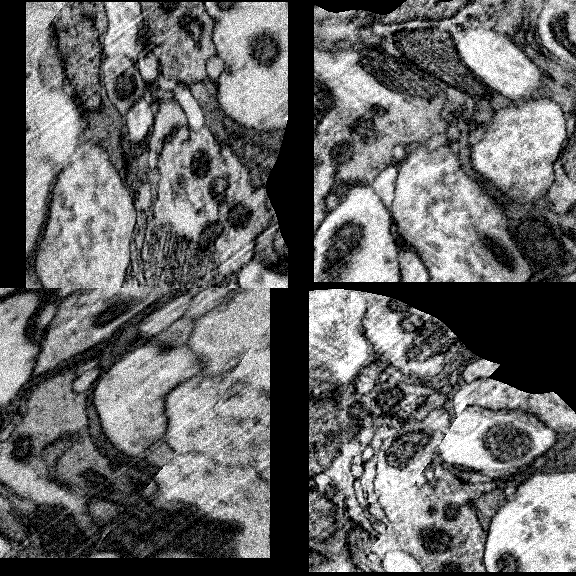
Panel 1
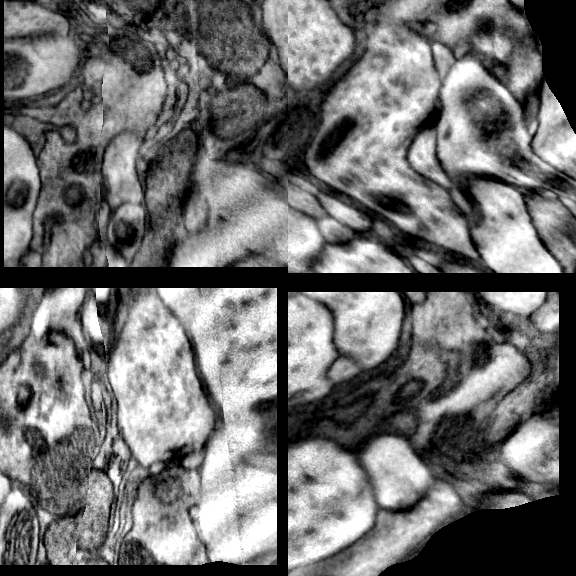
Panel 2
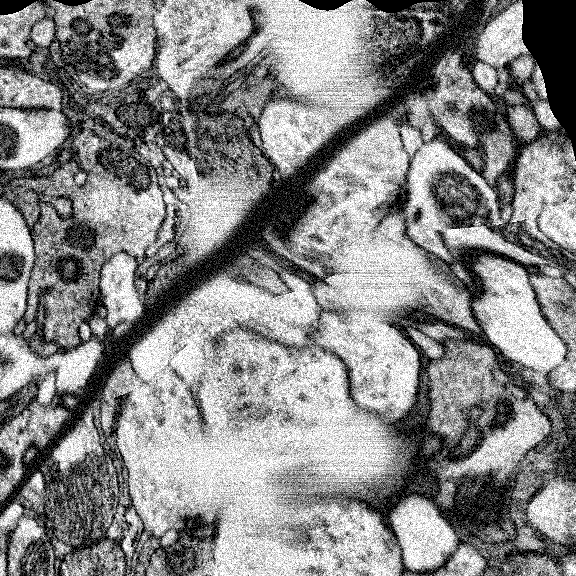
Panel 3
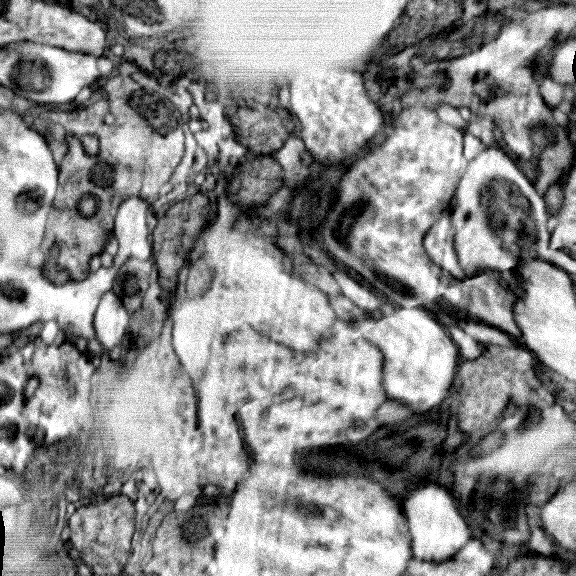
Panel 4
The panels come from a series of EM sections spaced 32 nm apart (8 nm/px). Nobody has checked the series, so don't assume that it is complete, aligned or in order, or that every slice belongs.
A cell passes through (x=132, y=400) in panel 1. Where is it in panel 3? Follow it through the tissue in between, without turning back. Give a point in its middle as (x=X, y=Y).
(x=384, y=365)

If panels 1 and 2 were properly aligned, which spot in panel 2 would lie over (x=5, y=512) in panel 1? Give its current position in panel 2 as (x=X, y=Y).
(x=501, y=414)

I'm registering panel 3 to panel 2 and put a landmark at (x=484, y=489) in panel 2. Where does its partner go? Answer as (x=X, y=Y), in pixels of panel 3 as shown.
(x=506, y=550)

